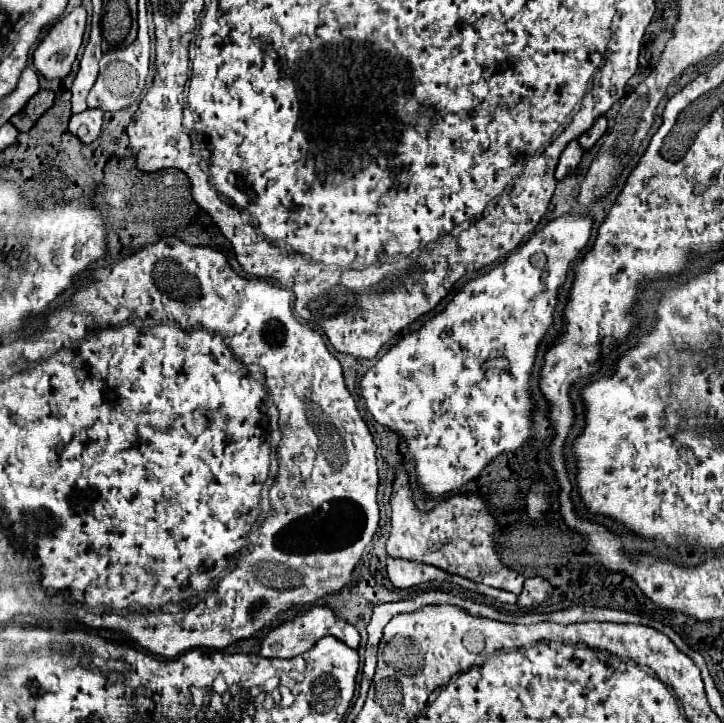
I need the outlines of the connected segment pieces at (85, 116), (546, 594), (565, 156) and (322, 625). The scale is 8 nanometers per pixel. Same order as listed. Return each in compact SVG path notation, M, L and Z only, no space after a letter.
M88 108L88 110L80 112L80 114L74 114L70 118L72 134L76 134L84 144L94 142L100 136L102 116L104 116L104 112L100 108Z
M528 578L526 582L524 582L524 590L522 590L522 594L518 596L518 606L532 606L532 604L540 604L540 602L544 602L546 598L550 598L550 594L552 594L552 586L550 586L550 582L548 580L544 580L544 578Z
M572 140L566 146L566 150L562 152L562 156L560 156L560 162L558 162L558 168L556 168L556 178L562 180L570 170L574 170L578 166L582 154L584 154L584 150L582 150L580 142L578 140Z
M310 606L308 610L298 612L294 618L282 622L280 626L270 628L266 632L266 636L262 638L260 654L264 658L294 658L294 656L302 654L304 650L308 650L310 646L314 646L318 638L328 636L328 634L340 638L344 644L348 644L352 648L358 648L358 644L360 644L358 630L352 624L348 624L344 618L338 618L330 606Z

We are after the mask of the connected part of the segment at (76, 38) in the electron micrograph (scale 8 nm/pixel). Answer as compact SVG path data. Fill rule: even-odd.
M76 6L70 14L50 26L34 50L34 66L46 78L64 78L76 60L86 28L86 10Z

